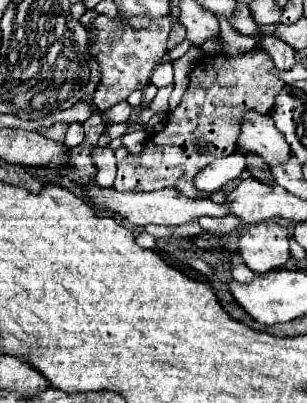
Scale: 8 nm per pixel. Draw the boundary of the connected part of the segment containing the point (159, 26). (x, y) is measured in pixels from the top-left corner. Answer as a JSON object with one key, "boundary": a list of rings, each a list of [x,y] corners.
{"boundary":[[[98,16],[92,22],[92,30],[96,32],[96,38],[90,46],[90,56],[100,64],[100,84],[94,94],[94,104],[104,112],[106,108],[128,100],[128,96],[144,88],[150,82],[150,76],[154,68],[158,66],[160,58],[166,54],[166,38],[170,32],[172,20],[170,18],[158,18],[152,20],[148,28],[134,30],[132,26],[120,26],[112,22],[108,16]]]}

